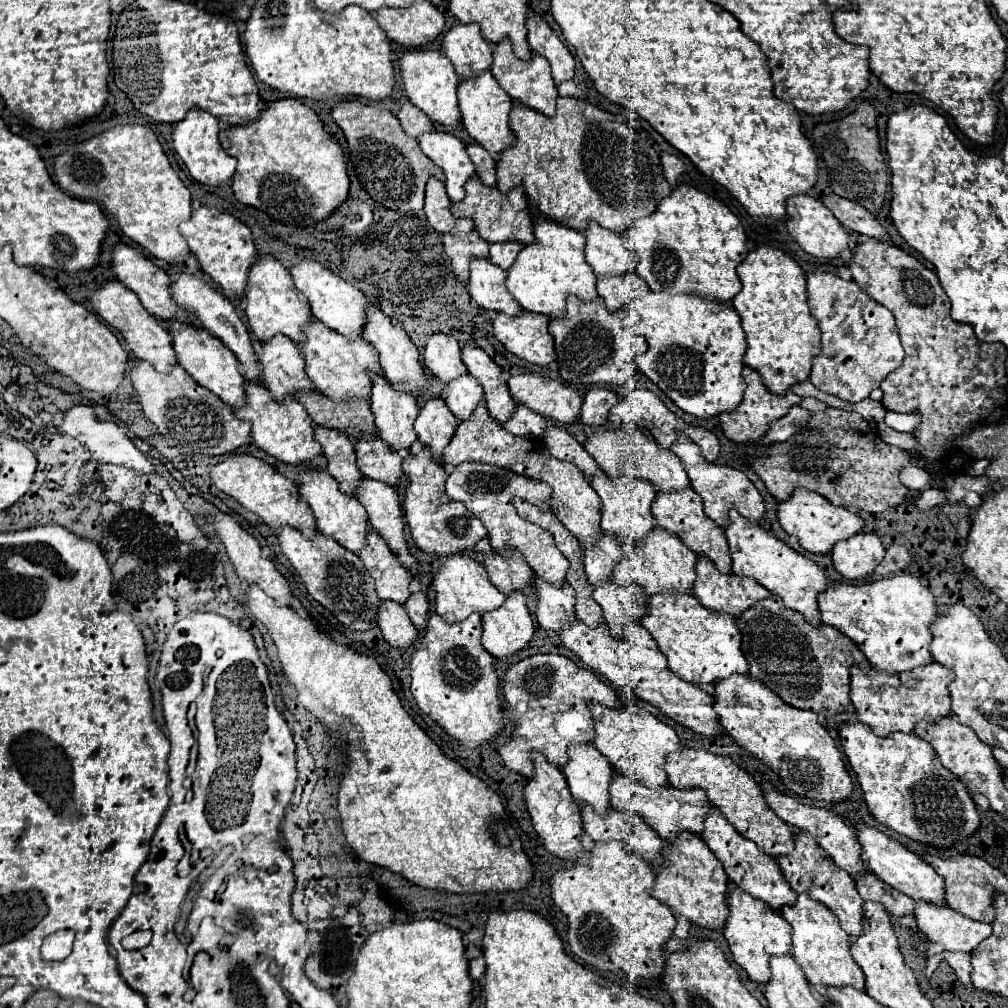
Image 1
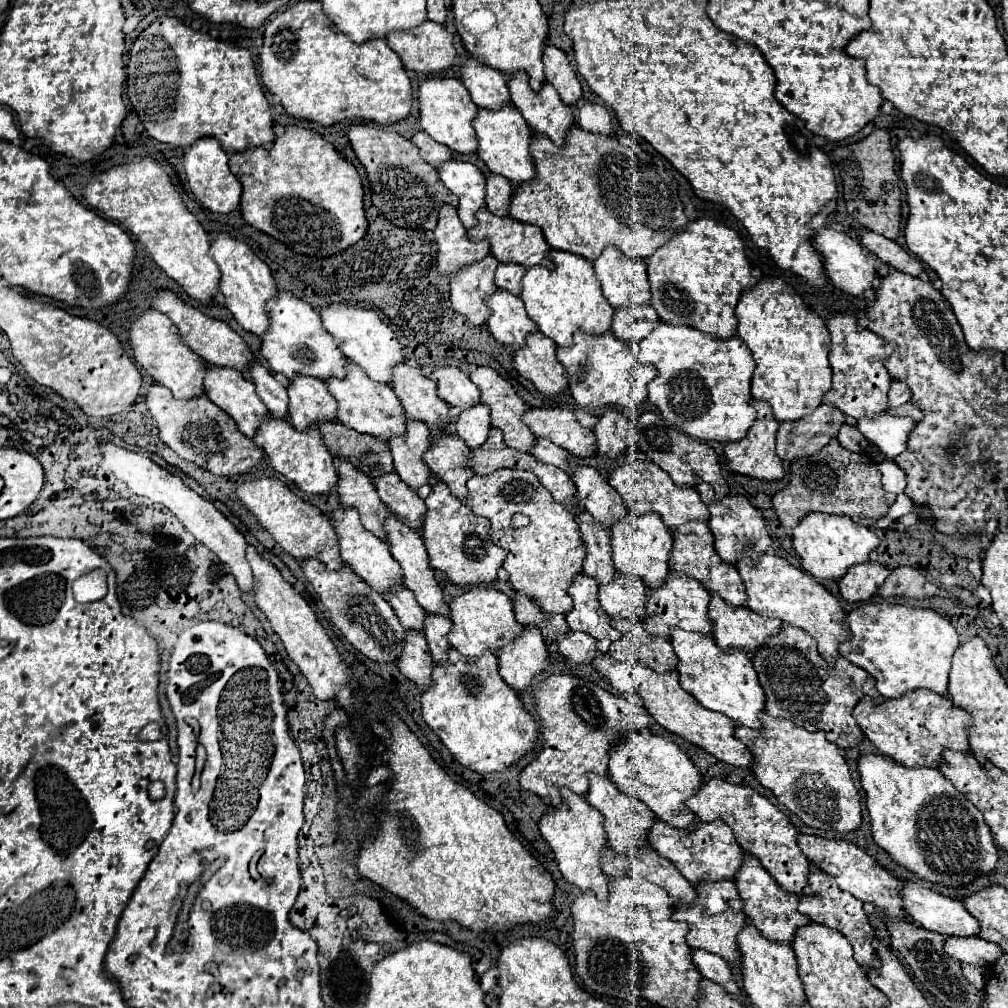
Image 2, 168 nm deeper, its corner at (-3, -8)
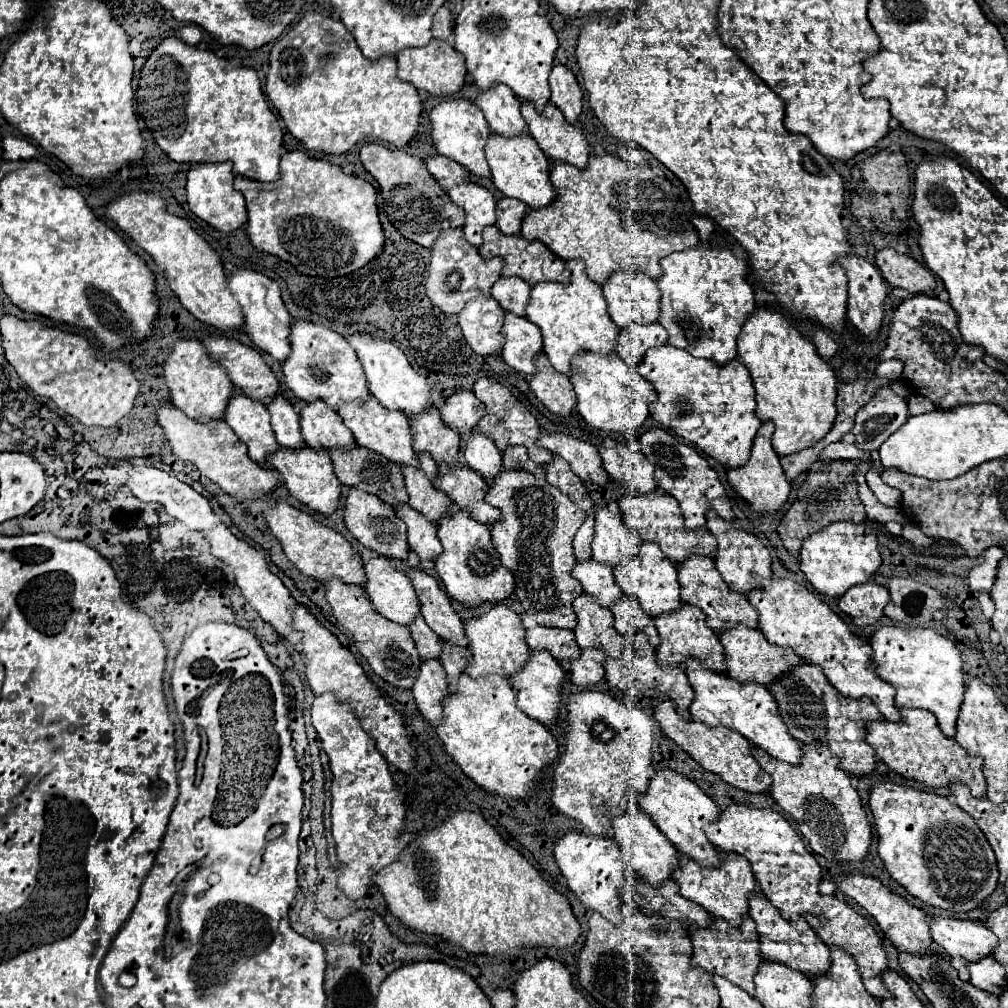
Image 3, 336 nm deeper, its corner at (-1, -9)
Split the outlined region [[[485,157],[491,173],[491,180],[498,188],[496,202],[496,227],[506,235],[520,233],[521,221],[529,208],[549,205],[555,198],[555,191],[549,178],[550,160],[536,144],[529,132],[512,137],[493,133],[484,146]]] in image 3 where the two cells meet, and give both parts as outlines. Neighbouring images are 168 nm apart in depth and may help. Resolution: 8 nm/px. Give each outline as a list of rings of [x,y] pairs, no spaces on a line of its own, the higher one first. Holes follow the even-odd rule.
[[[492,132],[488,136],[484,152],[491,180],[499,190],[498,195],[523,201],[528,208],[545,207],[555,198],[555,191],[549,178],[549,157],[536,144],[536,140],[529,132],[512,137]]]
[[[498,196],[496,202],[496,227],[506,235],[520,233],[521,221],[529,211],[528,205],[516,198]]]

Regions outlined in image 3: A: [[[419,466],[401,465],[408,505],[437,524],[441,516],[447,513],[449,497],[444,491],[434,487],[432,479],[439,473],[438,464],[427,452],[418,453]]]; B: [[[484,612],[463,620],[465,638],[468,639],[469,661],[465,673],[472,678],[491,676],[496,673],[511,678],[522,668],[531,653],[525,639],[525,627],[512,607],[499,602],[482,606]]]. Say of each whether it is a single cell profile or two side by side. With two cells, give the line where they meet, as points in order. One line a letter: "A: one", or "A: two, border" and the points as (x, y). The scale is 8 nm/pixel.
A: one
B: one

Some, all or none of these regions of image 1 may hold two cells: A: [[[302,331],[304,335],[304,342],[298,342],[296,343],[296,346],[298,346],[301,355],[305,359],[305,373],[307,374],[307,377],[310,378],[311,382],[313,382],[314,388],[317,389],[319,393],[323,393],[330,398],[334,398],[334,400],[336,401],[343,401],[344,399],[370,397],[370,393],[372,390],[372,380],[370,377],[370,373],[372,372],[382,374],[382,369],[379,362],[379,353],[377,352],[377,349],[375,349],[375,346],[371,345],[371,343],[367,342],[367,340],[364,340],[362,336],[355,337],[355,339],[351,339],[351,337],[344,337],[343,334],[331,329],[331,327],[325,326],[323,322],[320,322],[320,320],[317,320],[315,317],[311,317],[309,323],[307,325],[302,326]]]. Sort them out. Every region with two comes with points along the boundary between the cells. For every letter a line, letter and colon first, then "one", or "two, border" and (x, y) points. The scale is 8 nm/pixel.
A: one

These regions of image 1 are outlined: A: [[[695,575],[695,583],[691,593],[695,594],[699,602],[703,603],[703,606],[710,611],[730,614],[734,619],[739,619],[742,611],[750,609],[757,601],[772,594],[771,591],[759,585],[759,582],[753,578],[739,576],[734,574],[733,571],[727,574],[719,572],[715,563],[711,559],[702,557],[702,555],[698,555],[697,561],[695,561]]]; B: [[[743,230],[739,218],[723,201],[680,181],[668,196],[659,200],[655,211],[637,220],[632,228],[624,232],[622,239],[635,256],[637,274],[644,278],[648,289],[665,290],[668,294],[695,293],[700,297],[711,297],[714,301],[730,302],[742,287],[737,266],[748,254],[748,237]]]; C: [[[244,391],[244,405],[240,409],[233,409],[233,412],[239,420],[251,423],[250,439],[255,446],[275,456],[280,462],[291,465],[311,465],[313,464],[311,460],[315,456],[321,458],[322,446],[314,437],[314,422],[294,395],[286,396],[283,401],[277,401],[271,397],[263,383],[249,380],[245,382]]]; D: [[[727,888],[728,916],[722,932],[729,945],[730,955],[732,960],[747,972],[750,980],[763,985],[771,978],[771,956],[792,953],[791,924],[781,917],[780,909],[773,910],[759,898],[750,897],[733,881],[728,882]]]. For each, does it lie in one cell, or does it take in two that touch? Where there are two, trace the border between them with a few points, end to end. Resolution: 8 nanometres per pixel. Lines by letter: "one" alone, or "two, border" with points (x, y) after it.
A: one
B: one
C: one
D: one

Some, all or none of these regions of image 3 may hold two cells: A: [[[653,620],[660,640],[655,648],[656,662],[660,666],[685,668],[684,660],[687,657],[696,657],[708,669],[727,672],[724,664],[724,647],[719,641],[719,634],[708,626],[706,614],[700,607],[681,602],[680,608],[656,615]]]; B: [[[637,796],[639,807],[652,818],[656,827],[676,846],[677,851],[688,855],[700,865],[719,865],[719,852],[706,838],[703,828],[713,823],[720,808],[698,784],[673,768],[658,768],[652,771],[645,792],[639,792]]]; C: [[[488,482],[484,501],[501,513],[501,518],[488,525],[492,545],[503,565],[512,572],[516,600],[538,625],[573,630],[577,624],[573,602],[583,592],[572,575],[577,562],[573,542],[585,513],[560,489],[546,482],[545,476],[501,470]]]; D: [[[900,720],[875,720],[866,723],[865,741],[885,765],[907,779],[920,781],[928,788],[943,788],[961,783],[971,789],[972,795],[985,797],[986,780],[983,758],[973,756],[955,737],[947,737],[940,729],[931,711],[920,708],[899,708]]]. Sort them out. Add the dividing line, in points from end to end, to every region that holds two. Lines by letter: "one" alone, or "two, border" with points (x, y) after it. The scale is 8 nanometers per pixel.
A: one
B: one
C: one
D: one

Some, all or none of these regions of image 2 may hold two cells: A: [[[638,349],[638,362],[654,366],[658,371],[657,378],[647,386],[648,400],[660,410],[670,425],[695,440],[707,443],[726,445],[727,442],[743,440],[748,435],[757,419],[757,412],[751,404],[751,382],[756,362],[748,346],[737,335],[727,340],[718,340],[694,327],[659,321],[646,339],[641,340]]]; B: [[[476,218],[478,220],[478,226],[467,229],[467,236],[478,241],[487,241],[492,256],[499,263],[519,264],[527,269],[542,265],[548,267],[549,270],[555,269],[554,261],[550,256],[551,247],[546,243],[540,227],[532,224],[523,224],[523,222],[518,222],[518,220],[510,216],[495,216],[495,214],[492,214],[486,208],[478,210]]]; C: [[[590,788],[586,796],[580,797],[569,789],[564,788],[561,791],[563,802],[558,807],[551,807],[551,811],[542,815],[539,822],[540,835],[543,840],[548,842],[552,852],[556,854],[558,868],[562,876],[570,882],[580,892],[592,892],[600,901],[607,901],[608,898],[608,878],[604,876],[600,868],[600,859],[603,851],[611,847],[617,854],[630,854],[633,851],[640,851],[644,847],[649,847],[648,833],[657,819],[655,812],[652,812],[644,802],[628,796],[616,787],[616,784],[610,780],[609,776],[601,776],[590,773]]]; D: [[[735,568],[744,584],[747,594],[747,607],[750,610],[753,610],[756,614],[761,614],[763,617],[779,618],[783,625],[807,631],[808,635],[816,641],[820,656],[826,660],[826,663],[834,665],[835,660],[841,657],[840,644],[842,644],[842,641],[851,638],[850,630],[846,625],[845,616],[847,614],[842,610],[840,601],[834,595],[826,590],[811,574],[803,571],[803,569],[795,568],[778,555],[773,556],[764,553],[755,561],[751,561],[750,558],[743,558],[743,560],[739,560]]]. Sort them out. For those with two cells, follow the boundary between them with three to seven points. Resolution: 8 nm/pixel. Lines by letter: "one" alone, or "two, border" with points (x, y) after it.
A: one
B: one
C: two, border (582, 797), (601, 814), (609, 846)
D: one

